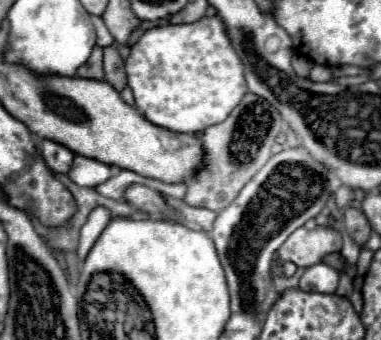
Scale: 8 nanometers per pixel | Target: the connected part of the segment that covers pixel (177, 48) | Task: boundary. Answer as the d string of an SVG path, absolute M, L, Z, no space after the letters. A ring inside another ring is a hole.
M219 16L147 30L141 40L131 46L125 70L137 110L149 122L173 132L203 132L223 122L249 92L243 62L235 56L235 48Z

